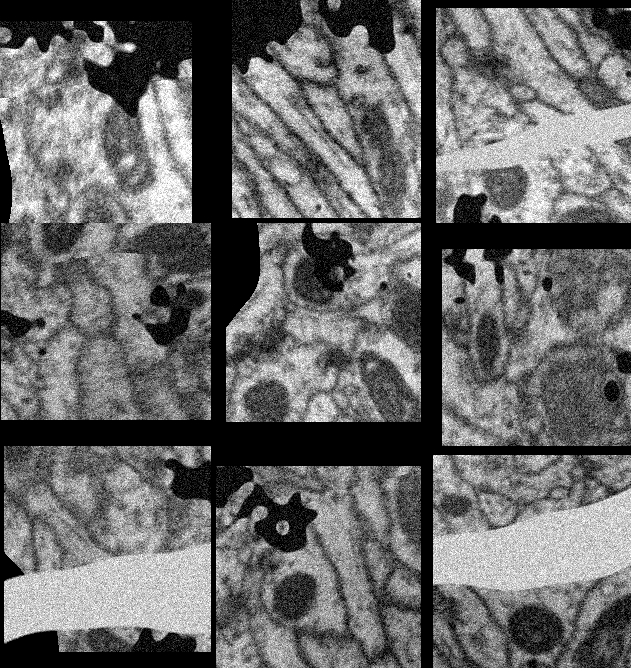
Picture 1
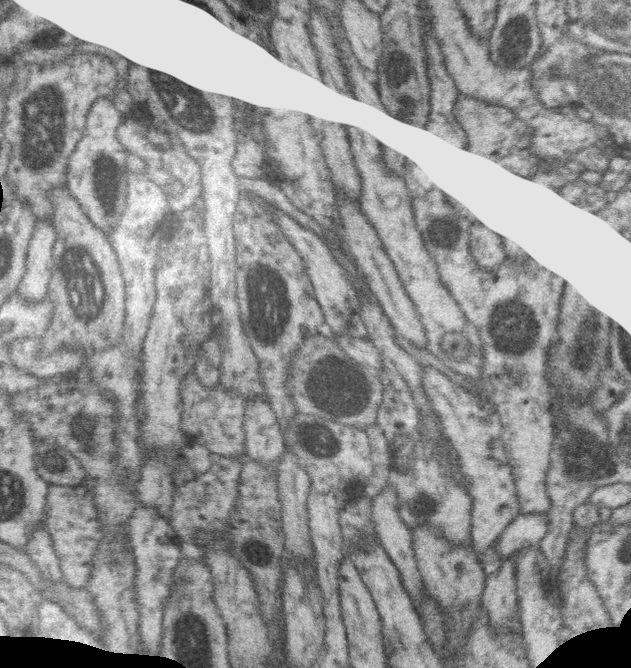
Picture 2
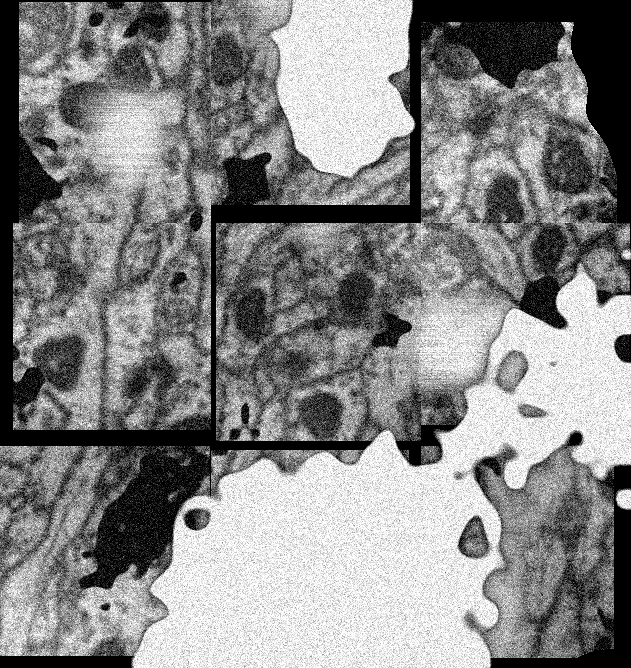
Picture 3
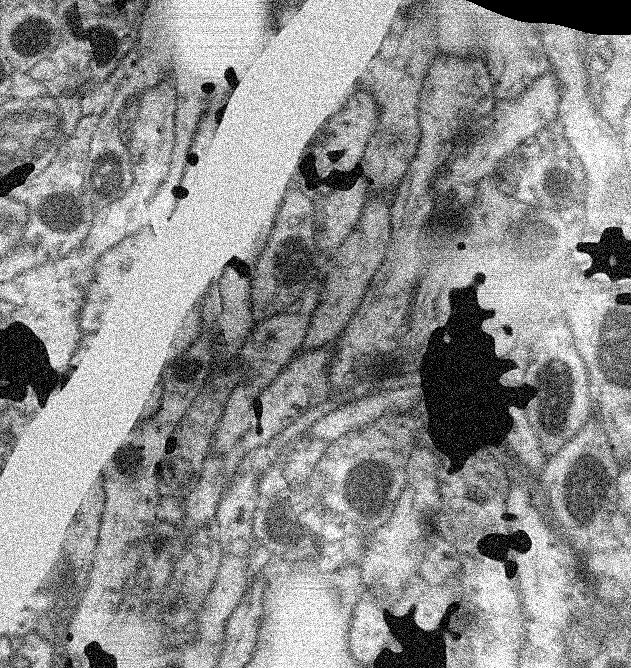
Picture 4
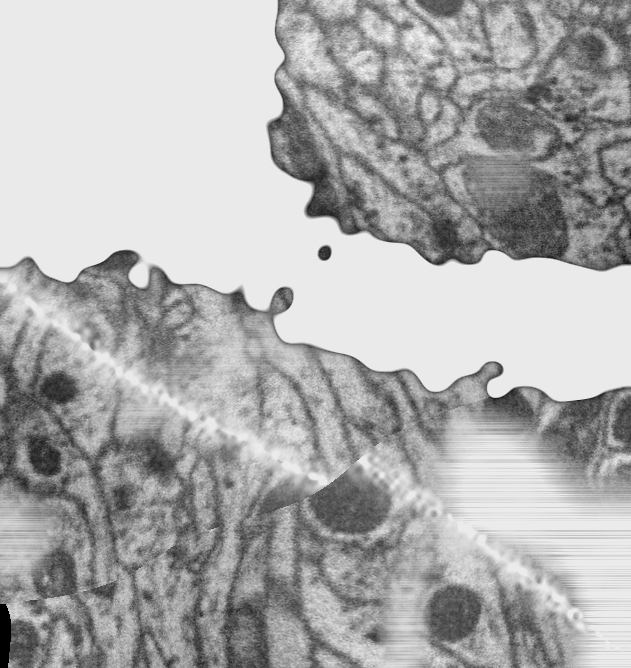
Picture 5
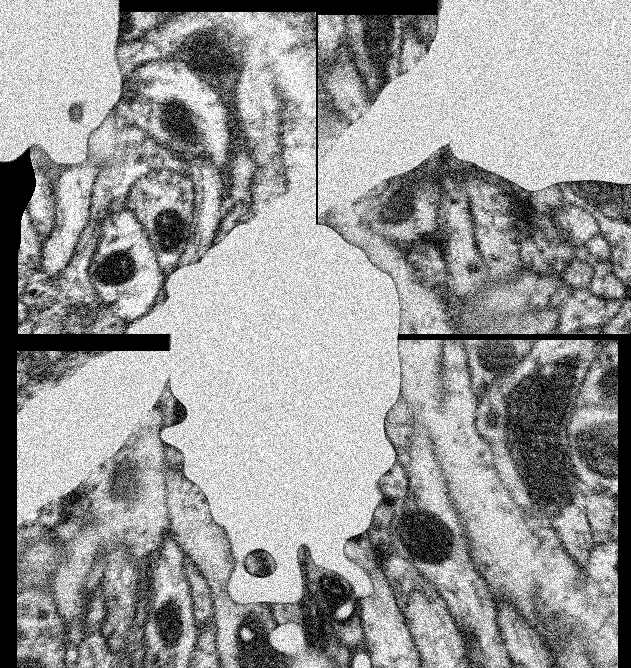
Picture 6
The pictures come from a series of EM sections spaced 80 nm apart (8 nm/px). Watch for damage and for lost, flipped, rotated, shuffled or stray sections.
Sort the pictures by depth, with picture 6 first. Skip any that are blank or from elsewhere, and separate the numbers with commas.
6, 5, 1, 2, 4, 3

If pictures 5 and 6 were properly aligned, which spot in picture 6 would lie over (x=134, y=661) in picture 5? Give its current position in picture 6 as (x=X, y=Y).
(x=164, y=574)

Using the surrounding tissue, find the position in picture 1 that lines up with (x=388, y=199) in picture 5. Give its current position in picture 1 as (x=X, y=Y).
(x=458, y=421)

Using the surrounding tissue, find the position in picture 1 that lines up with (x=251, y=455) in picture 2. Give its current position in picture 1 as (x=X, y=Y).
(x=85, y=344)

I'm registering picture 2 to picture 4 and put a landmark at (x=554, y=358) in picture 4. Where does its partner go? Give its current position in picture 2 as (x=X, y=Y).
(x=106, y=151)

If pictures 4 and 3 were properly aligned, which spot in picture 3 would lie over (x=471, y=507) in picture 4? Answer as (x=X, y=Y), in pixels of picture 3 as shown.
(x=445, y=284)

